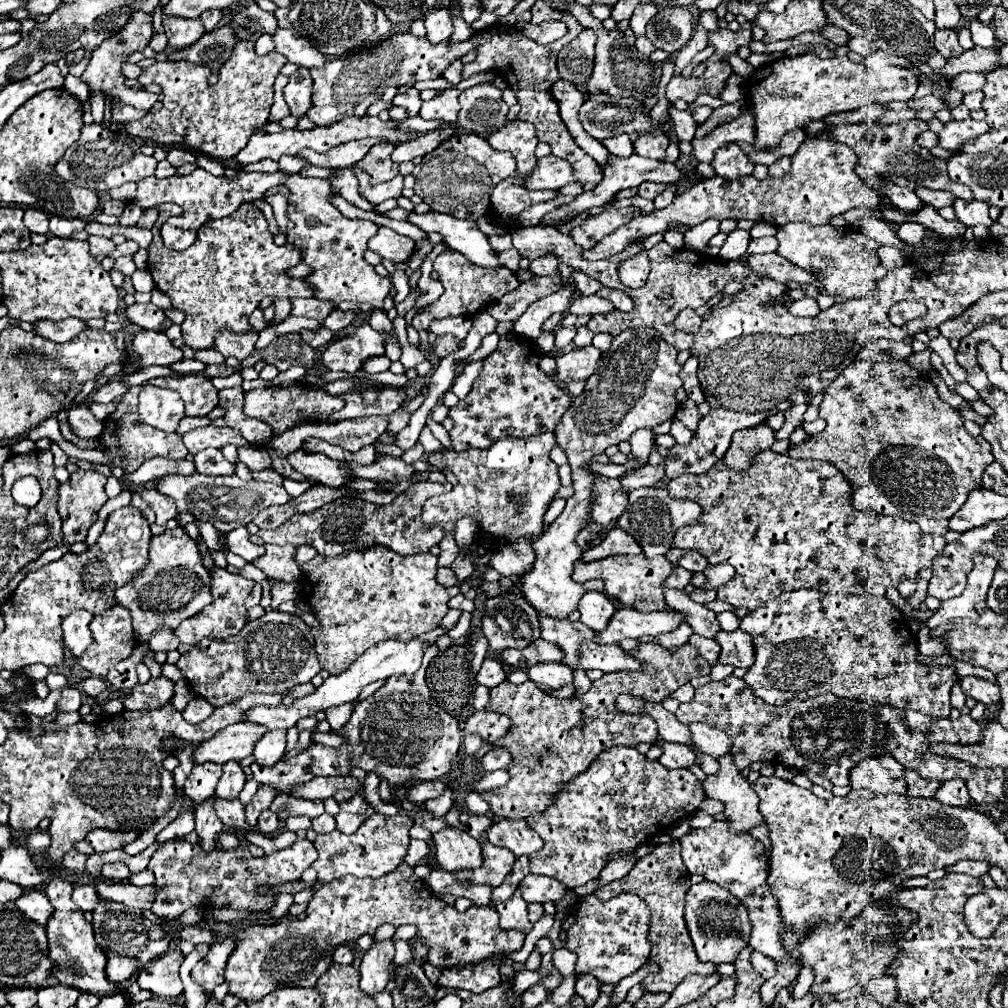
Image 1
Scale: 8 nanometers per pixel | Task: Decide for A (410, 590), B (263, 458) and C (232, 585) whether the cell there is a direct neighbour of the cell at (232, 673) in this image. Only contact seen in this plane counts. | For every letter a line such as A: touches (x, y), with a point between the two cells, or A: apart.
A: touches (315, 650)
B: apart
C: touches (215, 640)

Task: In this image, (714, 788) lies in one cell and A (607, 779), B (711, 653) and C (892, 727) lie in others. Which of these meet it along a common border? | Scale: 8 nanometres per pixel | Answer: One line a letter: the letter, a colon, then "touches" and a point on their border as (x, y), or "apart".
A: touches (703, 790)
B: apart
C: touches (734, 763)

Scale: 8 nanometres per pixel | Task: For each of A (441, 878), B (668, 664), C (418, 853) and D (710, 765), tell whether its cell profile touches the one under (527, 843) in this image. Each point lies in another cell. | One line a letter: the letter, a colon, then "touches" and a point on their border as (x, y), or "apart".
A: apart
B: touches (509, 818)
C: apart
D: apart

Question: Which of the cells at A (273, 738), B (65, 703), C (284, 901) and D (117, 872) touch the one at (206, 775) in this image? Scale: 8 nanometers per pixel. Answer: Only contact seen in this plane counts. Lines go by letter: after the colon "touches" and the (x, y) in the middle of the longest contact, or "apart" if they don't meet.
A: apart
B: apart
C: apart
D: apart

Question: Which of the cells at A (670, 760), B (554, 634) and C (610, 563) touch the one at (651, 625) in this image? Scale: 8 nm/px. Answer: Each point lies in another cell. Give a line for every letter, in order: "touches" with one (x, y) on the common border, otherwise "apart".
A: apart
B: touches (601, 644)
C: touches (642, 611)

